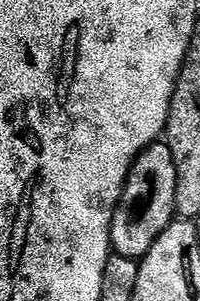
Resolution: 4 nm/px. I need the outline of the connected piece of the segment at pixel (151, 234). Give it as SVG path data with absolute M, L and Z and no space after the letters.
M157 143L143 149L134 159L124 184L120 201L112 211L112 253L123 257L142 259L158 243L158 235L166 231L166 227L176 217L176 192L178 191L178 171L174 171L174 155L170 155L167 143Z

